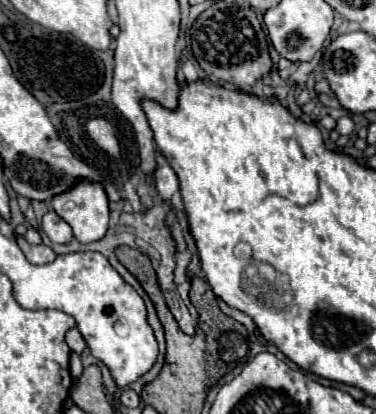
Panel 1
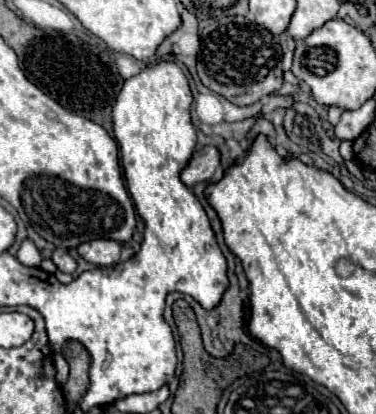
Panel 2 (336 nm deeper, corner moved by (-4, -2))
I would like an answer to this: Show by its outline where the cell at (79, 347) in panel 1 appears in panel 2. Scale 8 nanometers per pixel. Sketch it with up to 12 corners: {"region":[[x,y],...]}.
{"region":[[60,353],[54,355],[56,383],[64,387],[68,363]]}

